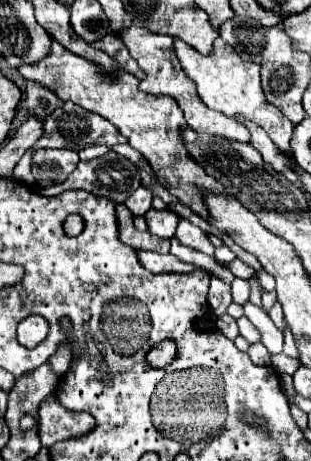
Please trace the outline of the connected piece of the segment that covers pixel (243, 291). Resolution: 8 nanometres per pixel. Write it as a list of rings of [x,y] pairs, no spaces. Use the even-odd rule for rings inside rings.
[[[235,279],[231,283],[231,289],[233,289],[233,301],[243,305],[247,299],[249,299],[249,281],[243,281],[243,279]]]

